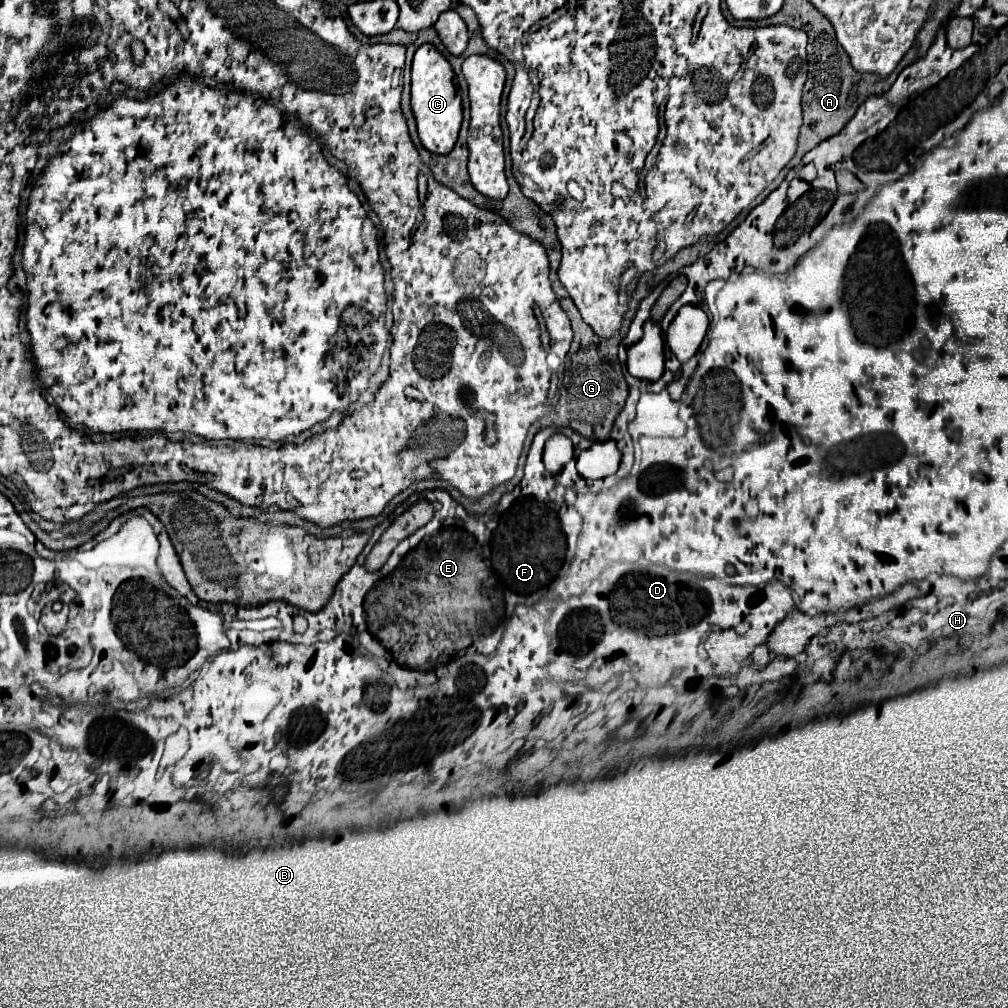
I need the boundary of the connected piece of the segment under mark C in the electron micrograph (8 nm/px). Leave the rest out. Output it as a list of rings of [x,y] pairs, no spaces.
[[[422,44],[414,54],[410,102],[422,146],[432,154],[450,154],[462,124],[462,98],[454,84],[454,72],[450,64],[432,44]]]

